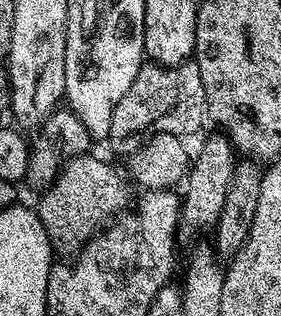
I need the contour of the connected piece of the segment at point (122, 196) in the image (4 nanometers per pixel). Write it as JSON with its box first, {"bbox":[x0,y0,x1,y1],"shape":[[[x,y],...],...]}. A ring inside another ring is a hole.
{"bbox":[38,152,129,258],"shape":[[[92,152],[83,153],[64,164],[53,182],[52,189],[40,200],[38,215],[46,234],[52,243],[52,251],[57,257],[72,258],[79,253],[80,249],[101,231],[117,214],[123,213],[128,204],[129,181],[116,176],[115,170],[102,159],[93,155]]]}

